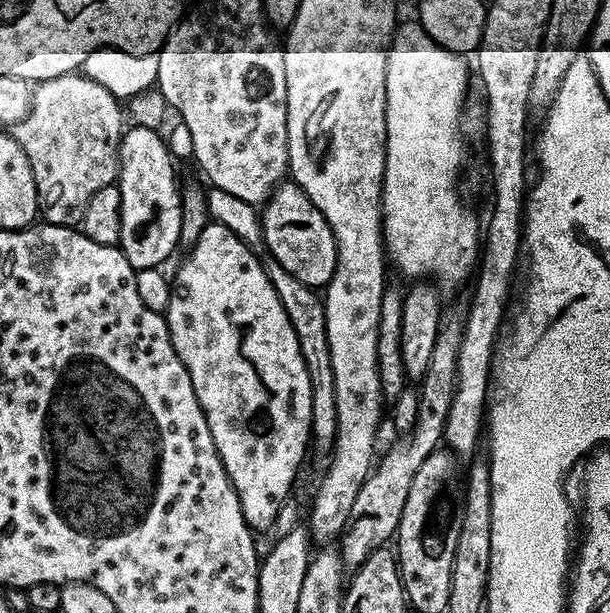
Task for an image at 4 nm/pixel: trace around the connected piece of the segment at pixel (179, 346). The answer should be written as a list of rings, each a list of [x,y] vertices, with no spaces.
[[[210,221],[203,233],[199,233],[199,241],[195,241],[195,245],[188,248],[186,255],[189,256],[182,261],[177,276],[174,274],[171,279],[173,292],[169,309],[164,312],[165,322],[169,325],[175,353],[179,353],[179,361],[183,361],[191,377],[195,397],[207,417],[207,429],[211,429],[211,437],[215,441],[215,449],[219,453],[223,469],[241,502],[245,524],[254,532],[260,533],[276,524],[279,509],[290,498],[289,490],[297,479],[297,470],[300,469],[301,462],[307,459],[307,452],[311,447],[311,377],[307,377],[307,365],[303,365],[303,353],[299,349],[295,329],[291,329],[291,321],[267,277],[265,264],[259,258],[258,252],[251,250],[239,237],[235,237],[235,233],[227,229],[227,225]]]

